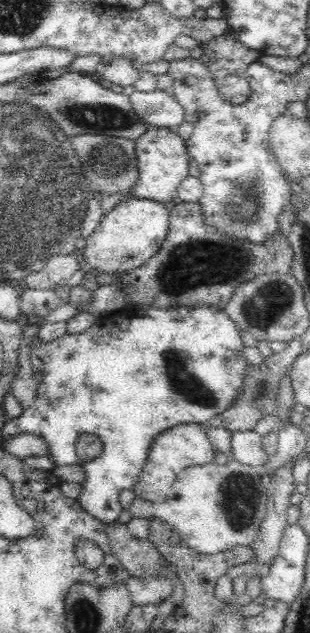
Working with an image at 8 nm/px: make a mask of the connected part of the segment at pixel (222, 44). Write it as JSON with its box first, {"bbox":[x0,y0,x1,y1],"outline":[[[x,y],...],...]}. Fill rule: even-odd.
{"bbox":[201,32,261,105],"outline":[[[232,32],[221,34],[201,47],[220,97],[232,105],[246,103],[251,96],[247,67],[261,56],[259,49],[244,46]]]}

